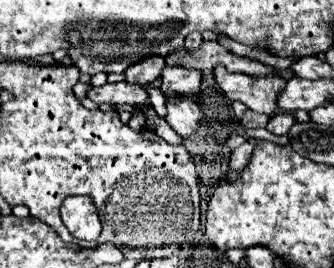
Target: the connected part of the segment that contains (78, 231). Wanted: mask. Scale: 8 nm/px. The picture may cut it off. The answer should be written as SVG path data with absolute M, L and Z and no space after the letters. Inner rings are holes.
M70 196L62 204L62 222L78 240L96 240L100 236L100 218L88 196Z

